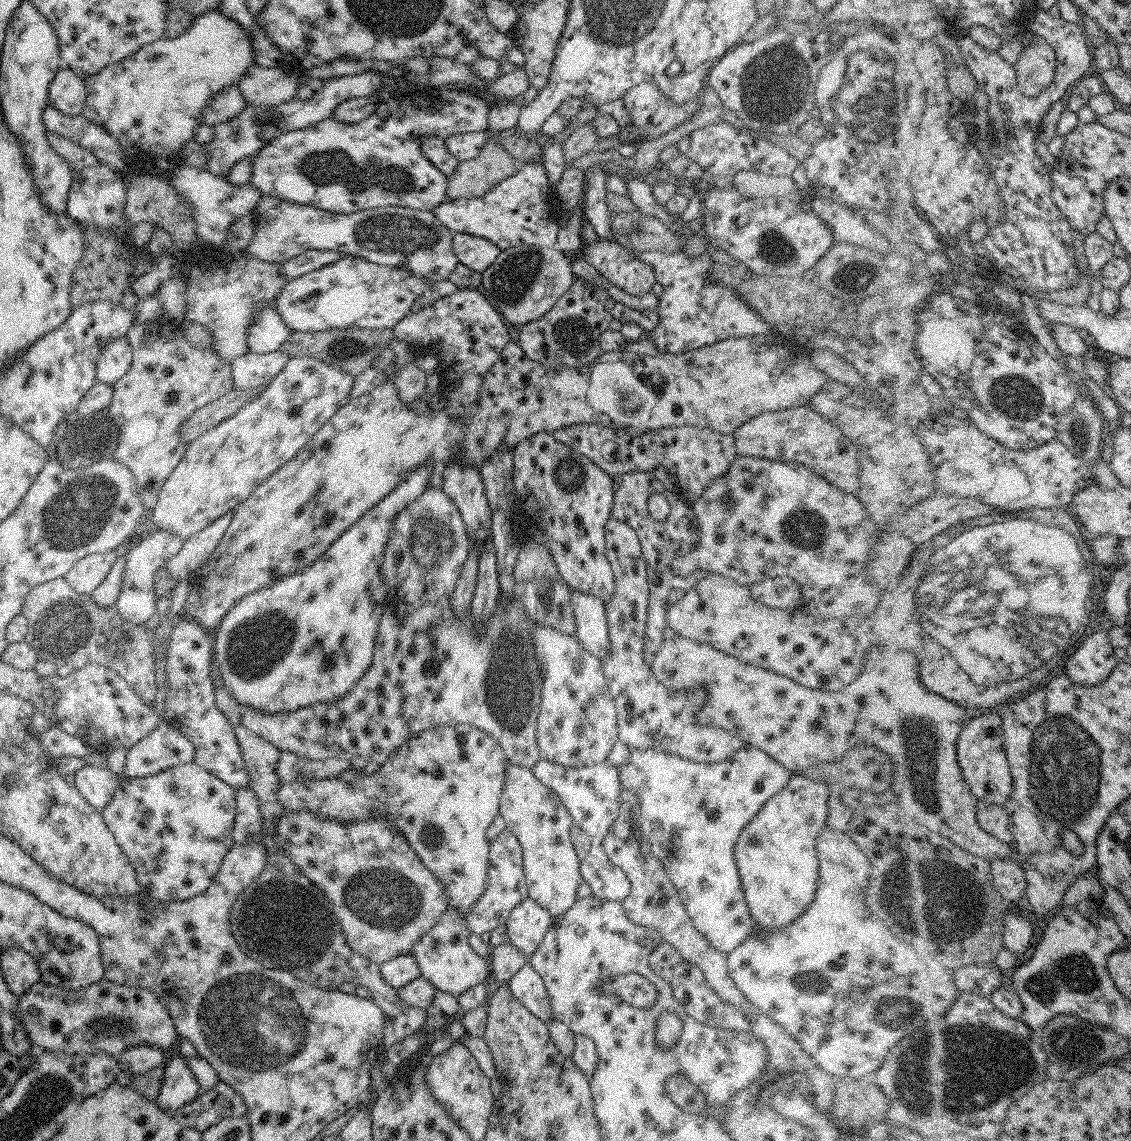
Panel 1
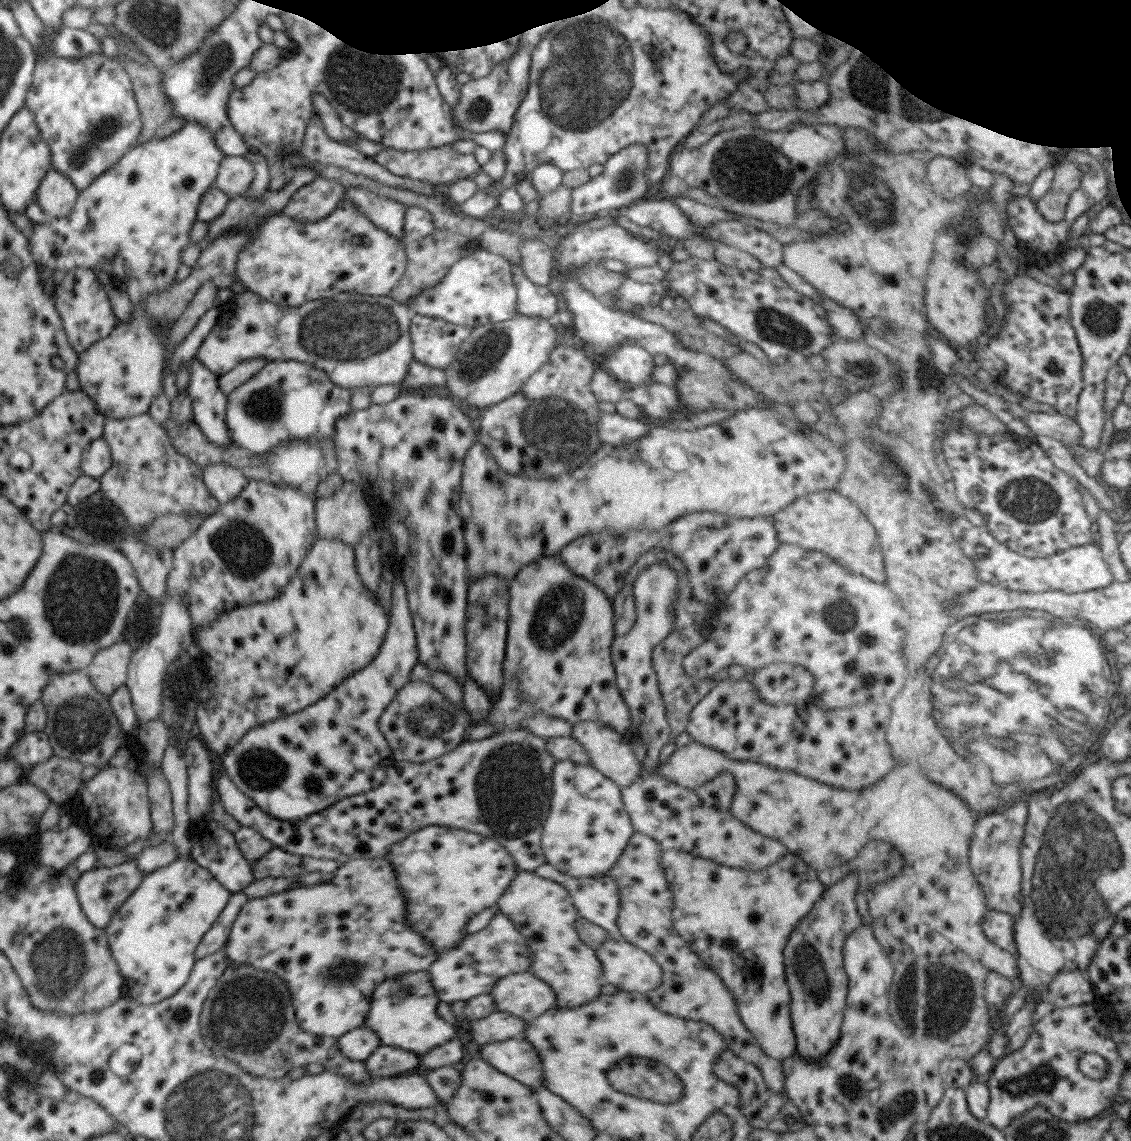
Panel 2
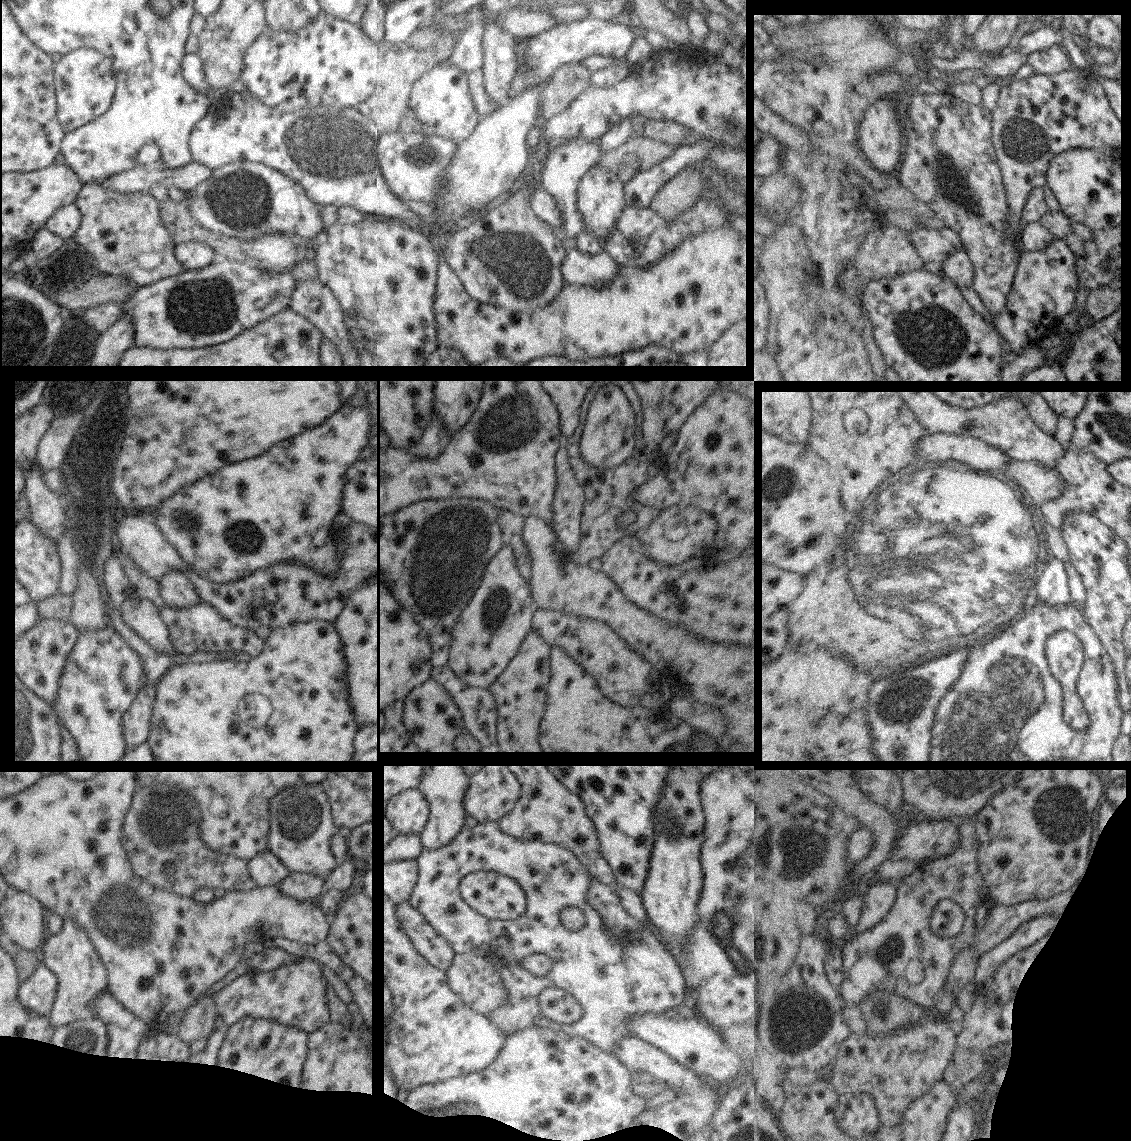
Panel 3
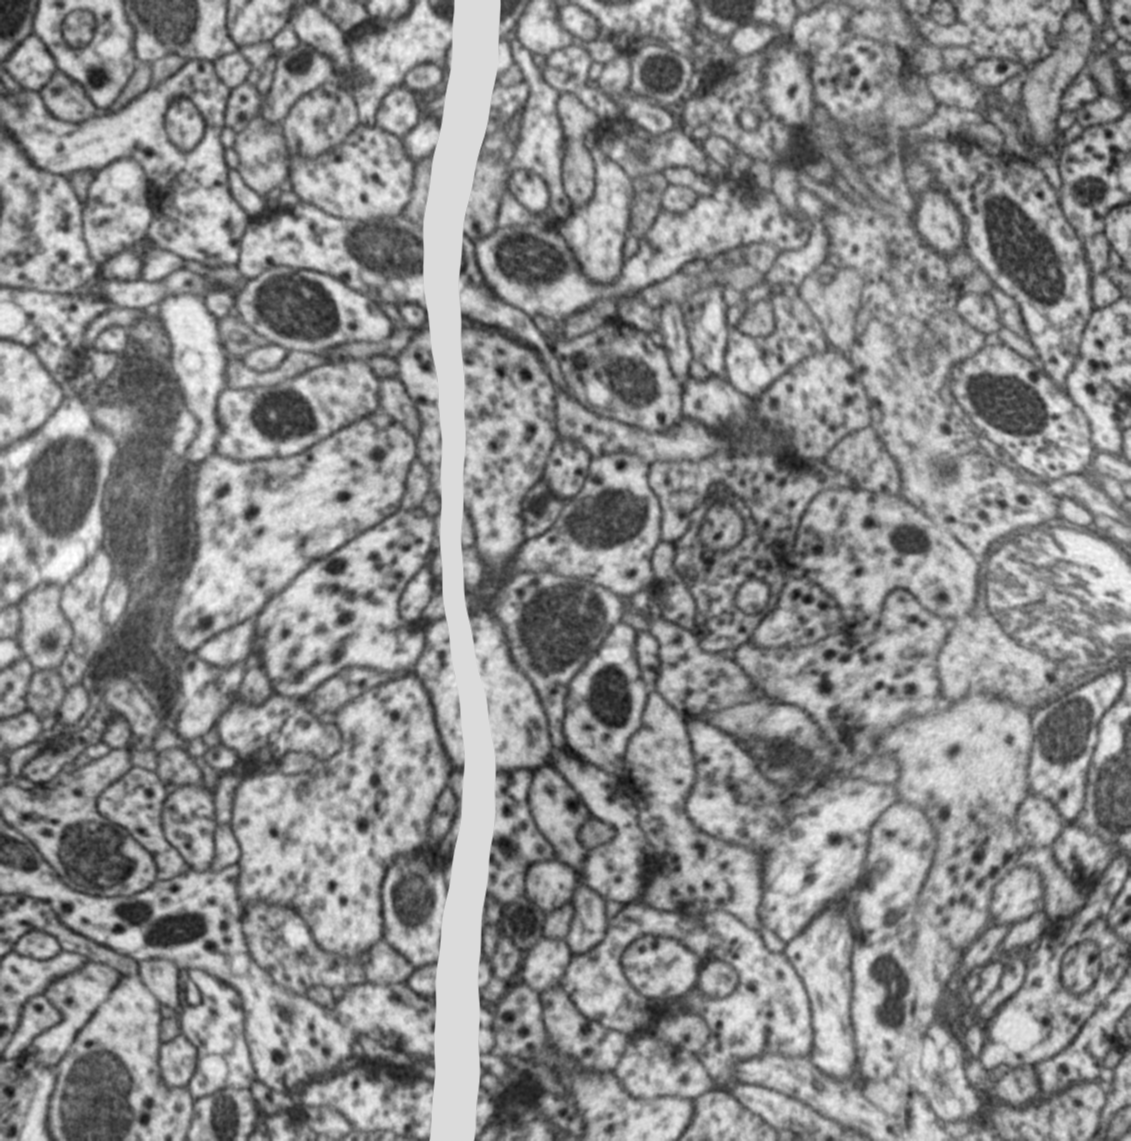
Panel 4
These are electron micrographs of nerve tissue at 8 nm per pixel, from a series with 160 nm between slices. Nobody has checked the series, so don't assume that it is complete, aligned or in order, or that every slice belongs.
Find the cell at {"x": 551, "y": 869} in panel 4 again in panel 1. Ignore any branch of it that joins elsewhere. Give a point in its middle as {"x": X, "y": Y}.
{"x": 525, "y": 925}

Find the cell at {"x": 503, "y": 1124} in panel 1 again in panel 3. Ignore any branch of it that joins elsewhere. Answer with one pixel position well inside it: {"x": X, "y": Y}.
{"x": 429, "y": 1037}

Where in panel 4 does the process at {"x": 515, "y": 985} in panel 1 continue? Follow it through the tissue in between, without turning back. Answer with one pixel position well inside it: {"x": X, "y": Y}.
{"x": 543, "y": 965}

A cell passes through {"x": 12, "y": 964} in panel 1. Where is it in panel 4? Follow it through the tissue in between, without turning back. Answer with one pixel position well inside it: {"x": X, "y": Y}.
{"x": 37, "y": 945}

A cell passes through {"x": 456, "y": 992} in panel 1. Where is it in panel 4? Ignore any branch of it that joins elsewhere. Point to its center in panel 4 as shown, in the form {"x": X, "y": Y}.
{"x": 414, "y": 903}

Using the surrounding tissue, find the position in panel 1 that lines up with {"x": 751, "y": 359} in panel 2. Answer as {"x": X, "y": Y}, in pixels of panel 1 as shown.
{"x": 749, "y": 285}

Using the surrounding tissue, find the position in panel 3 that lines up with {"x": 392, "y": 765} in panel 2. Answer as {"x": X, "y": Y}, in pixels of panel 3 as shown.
{"x": 331, "y": 526}

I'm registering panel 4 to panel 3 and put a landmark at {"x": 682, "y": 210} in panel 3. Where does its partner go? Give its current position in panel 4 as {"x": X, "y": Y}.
{"x": 770, "y": 332}

